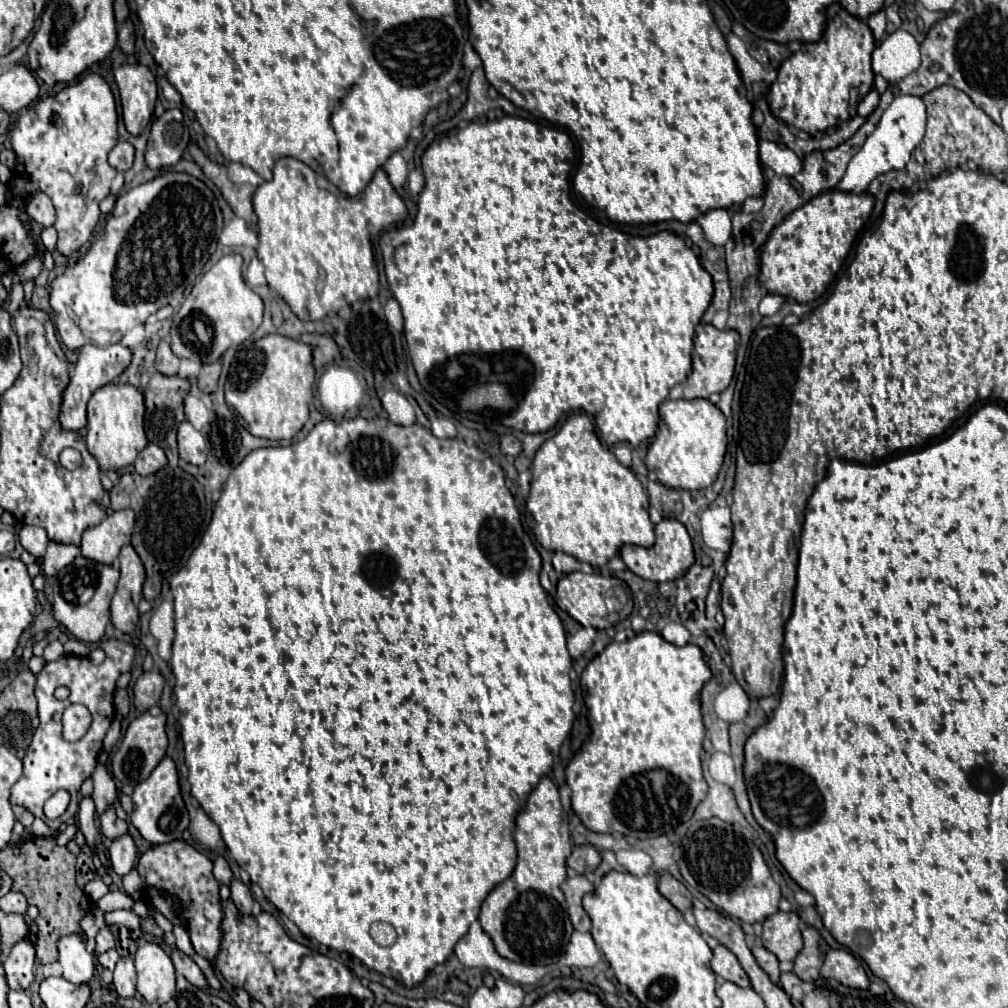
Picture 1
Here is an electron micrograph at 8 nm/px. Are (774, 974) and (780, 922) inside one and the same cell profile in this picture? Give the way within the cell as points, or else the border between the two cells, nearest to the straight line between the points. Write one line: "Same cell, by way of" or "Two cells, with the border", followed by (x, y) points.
Two cells, with the border (762, 946), (764, 946), (768, 951), (770, 951), (770, 953), (773, 953), (778, 958), (779, 962)

